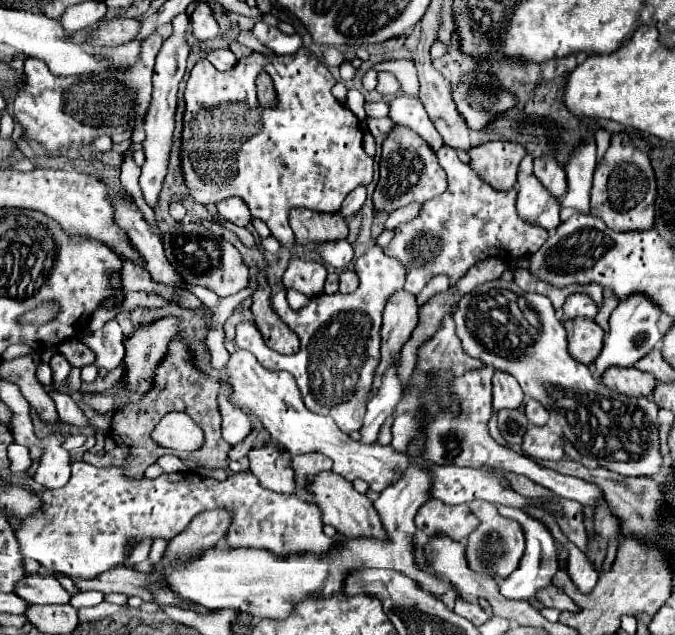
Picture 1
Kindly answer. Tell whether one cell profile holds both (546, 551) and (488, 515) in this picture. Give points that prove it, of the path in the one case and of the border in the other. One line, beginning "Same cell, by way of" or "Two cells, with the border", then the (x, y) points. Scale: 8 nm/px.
Two cells, with the border (497, 505), (498, 512), (502, 516), (517, 520), (522, 525), (525, 536), (525, 550), (519, 566), (512, 572), (511, 576), (498, 580)

